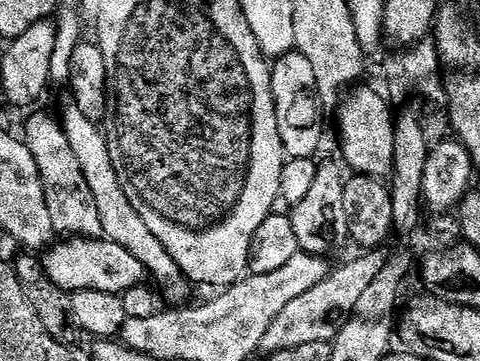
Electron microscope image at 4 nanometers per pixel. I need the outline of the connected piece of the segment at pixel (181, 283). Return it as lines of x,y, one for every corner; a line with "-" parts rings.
66,102
62,112
60,111
60,119
64,134
68,134
68,146
72,146
72,151
76,153
80,170
84,170
84,178
92,190
92,198
96,198
96,214
100,214
102,236
116,242
116,246
124,246
124,250
131,252
139,262
144,262
147,273
162,283
160,292
167,305
185,305
189,301
186,299
190,296
190,288
192,289
191,281
186,279
172,254
164,250
164,242
160,242
160,238
156,238
156,234
148,230
144,218
136,214
136,206
128,202
128,194
124,194
124,186
120,186
120,178
116,178
116,166
112,166
112,154
108,154
105,131
95,121
85,116
80,111
80,106
76,106
73,102

